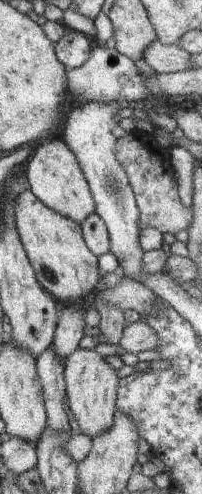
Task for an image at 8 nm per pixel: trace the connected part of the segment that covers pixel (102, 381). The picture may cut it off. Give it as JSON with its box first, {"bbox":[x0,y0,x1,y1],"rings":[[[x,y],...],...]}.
{"bbox":[63,347,120,437],"rings":[[[81,347],[74,349],[63,362],[67,394],[65,401],[69,402],[70,410],[83,434],[95,437],[98,433],[108,430],[114,422],[120,380],[117,370],[97,351]]]}

